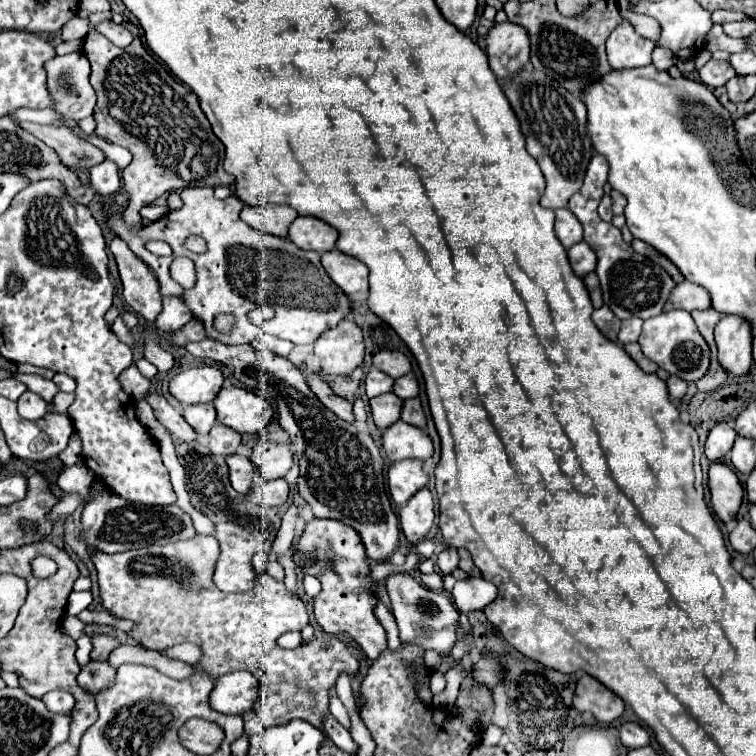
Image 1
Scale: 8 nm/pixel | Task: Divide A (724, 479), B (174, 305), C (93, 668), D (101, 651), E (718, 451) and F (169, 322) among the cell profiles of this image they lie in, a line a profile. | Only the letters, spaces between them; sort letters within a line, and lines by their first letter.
A
B F
C
D
E

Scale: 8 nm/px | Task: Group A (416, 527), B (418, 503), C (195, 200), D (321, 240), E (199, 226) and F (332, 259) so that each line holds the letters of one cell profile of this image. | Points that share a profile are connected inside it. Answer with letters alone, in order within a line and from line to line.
A B
C E
D
F

